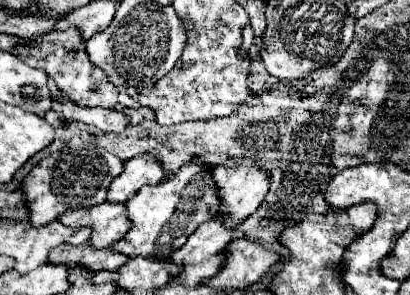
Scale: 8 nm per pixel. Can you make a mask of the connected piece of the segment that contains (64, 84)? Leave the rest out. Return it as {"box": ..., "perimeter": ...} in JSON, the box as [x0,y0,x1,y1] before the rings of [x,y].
{"box":[18,29,118,109],"perimeter":[[[76,29],[48,33],[40,45],[20,45],[18,53],[30,67],[42,69],[46,75],[50,75],[56,87],[64,93],[64,97],[74,101],[76,105],[110,109],[118,103],[118,89],[106,79],[104,71],[90,63],[84,41]]]}

